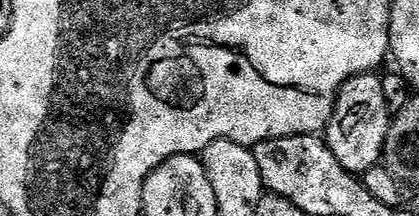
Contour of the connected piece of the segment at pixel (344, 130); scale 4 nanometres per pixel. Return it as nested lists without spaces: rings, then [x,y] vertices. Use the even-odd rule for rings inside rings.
[[[375,71],[349,78],[339,89],[339,99],[325,130],[326,143],[333,155],[337,155],[337,163],[356,175],[368,173],[383,160],[383,148],[393,114],[385,103],[382,82],[382,76]]]

